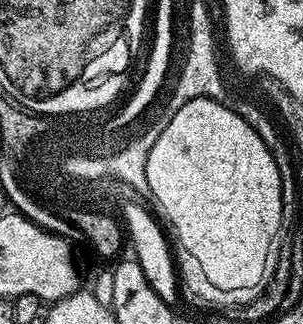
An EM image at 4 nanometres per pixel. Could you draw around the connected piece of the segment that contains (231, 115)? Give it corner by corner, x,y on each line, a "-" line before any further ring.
196,98
184,104
182,108
174,112
173,118
162,129
161,134
155,140
153,147
150,148
149,159
146,160
146,178
149,181
151,197
156,200
155,205
159,210
168,210
172,214
172,222
176,222
178,240
184,241
184,246
200,258
200,266
204,266
204,275
212,278
220,290
228,290
232,298
244,298
249,302
254,300
268,283
270,273
270,263
274,258
274,236
278,232
278,226
282,221
282,188
280,187
280,173
278,164
274,164
274,156
270,156
270,148
262,144
262,136
246,124
246,120
240,115
239,109
231,110
228,106
223,106
220,98

